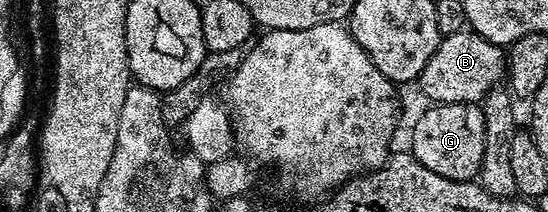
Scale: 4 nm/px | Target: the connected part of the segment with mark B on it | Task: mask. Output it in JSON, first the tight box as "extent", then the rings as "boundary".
{"extent":[419,28,507,104],"boundary":[[[466,28],[453,35],[442,37],[435,48],[431,60],[423,68],[419,79],[421,90],[433,104],[446,102],[484,103],[485,97],[492,90],[502,85],[507,74],[507,54],[502,47],[491,44],[491,40],[483,40],[483,36],[474,34]]]}

